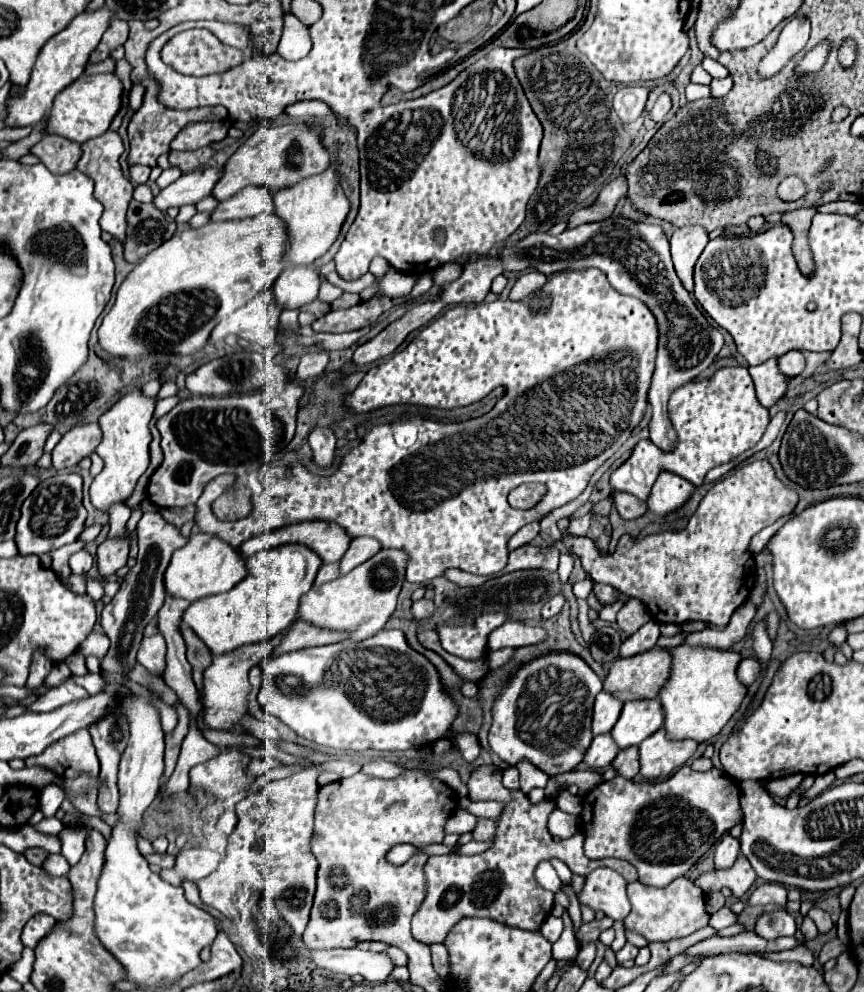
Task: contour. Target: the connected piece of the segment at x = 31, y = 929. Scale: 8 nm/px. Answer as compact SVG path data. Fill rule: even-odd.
M38 913L38 915L34 915L26 925L24 925L24 931L22 931L22 943L26 945L26 947L36 947L38 945L38 941L54 927L54 923L56 923L56 919L52 919L50 915L46 915L46 913Z

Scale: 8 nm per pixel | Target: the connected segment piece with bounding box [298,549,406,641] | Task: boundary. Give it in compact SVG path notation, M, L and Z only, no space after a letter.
M382 549L382 551L378 551L372 559L368 559L362 565L358 565L348 575L342 575L342 577L334 579L332 583L324 583L322 587L312 587L300 599L298 617L302 621L314 625L314 627L328 627L330 631L348 633L346 641L362 641L362 639L368 639L368 637L376 635L384 627L384 623L390 619L394 609L396 609L396 597L398 597L402 581L404 581L404 563L406 563L404 553L398 553L396 549Z

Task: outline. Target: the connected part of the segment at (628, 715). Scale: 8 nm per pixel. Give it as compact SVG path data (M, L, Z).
M628 701L610 731L612 739L620 749L638 745L652 733L656 733L664 725L664 711L660 709L660 701Z

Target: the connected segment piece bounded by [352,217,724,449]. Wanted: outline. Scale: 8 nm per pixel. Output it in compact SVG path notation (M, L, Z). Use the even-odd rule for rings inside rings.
M608 217L598 223L584 223L576 229L566 229L558 237L552 237L548 233L528 235L518 245L504 249L504 253L498 259L480 257L472 263L466 263L462 275L456 281L444 285L438 297L412 307L406 315L402 315L400 319L390 323L386 329L382 329L374 339L362 343L354 351L352 361L356 365L370 365L392 355L396 347L408 337L408 333L429 323L441 312L444 305L482 303L484 297L490 292L494 277L506 271L524 273L524 271L536 269L542 275L550 277L552 273L576 271L576 269L588 269L588 267L602 269L616 291L636 297L642 303L646 303L646 307L652 311L652 315L658 321L658 331L660 331L658 355L656 355L656 369L654 369L652 385L648 393L648 401L652 403L652 409L654 409L652 421L650 421L650 439L660 449L674 449L676 433L666 415L666 403L670 399L670 393L686 385L688 381L692 381L696 375L700 375L716 359L716 355L720 353L724 345L724 339L722 339L722 333L708 323L706 315L696 307L692 295L680 283L672 267L668 239L662 233L660 225L636 223L624 217Z

